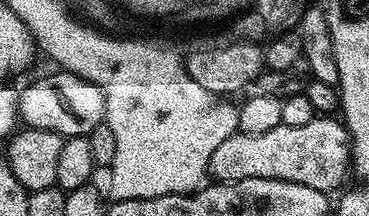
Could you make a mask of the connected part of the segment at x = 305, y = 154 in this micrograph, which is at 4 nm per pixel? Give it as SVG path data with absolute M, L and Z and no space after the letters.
M317 118L306 126L279 124L267 134L246 134L237 130L208 159L208 176L216 182L231 182L246 178L285 180L325 194L332 191L350 172L353 163L352 145L347 128L336 118Z

